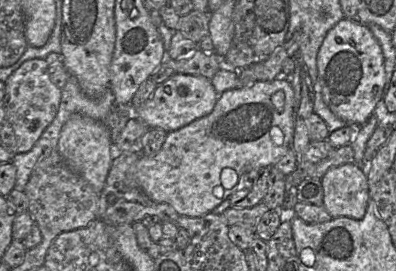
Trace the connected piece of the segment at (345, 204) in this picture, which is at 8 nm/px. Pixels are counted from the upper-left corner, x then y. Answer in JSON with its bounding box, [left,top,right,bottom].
[321,164,369,220]

